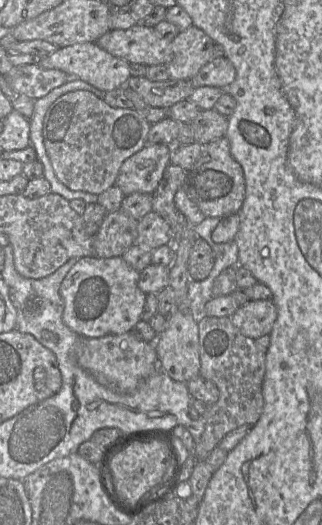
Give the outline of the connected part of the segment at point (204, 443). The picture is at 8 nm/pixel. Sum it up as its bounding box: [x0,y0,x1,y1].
[192,315,266,461]

